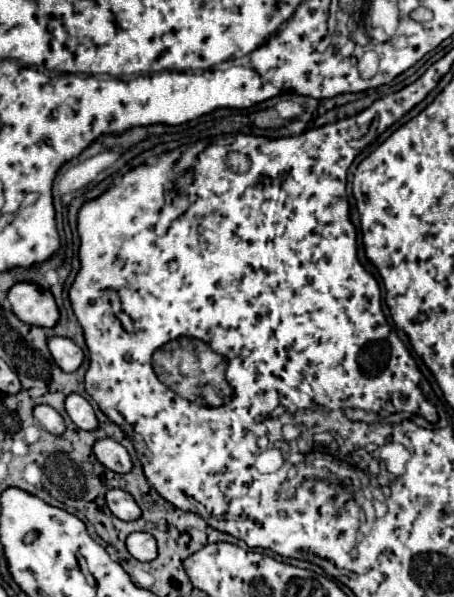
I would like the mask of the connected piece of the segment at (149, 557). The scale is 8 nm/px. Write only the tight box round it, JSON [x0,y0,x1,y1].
[127,533,157,561]

